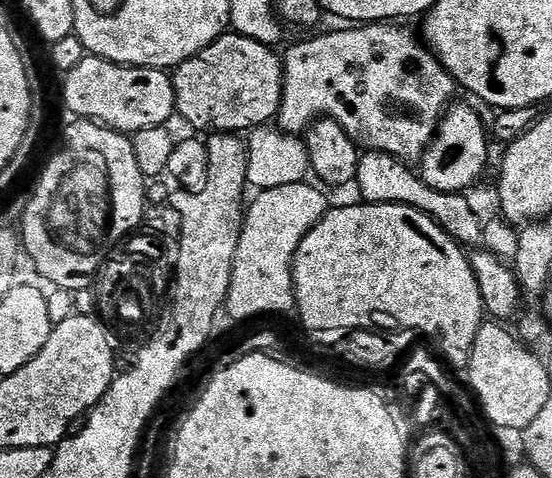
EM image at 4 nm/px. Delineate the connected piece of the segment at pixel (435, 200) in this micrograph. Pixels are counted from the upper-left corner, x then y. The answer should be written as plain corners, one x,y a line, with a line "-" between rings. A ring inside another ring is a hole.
376,150
362,153
358,162
355,186
359,188
360,198
366,205
377,203
401,203
414,206
425,215
429,215
439,223
444,231
460,245
473,248
480,245
483,240
483,220
478,217
467,196
457,193
442,193
429,188
422,177
408,167
402,159
395,158
389,153

